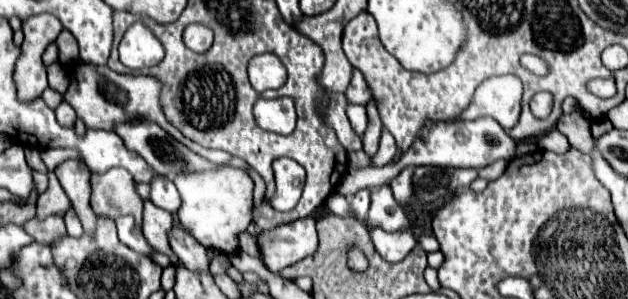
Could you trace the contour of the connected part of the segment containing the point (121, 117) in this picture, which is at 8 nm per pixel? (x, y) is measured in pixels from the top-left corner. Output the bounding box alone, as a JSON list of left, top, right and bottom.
[66,63,230,165]

